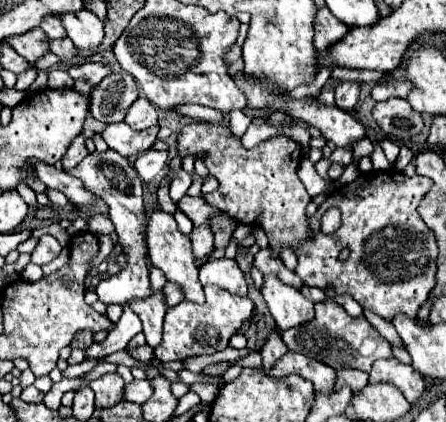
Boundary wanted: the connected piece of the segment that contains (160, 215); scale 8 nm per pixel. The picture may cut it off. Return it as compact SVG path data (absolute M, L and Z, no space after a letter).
M159 206L149 216L149 224L147 224L147 248L149 248L149 258L151 258L153 266L157 266L165 274L167 282L179 284L181 290L183 290L185 300L203 304L205 292L203 292L203 286L199 284L199 278L197 278L199 270L195 266L195 258L193 258L193 250L191 250L191 240L189 240L189 236L185 236L185 234L179 232L175 218L171 214L161 212Z

